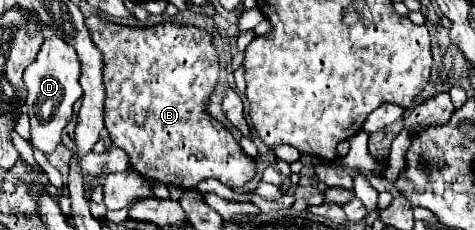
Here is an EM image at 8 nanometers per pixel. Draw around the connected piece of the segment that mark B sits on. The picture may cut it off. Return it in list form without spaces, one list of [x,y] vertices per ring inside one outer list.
[[[89,17],[85,25],[95,47],[103,53],[105,85],[105,129],[113,145],[129,155],[129,163],[145,179],[183,189],[195,189],[199,181],[215,177],[227,187],[243,187],[255,175],[255,165],[233,135],[207,111],[213,87],[219,77],[219,59],[211,45],[211,35],[193,25],[159,23],[153,27],[125,27],[103,17]]]

